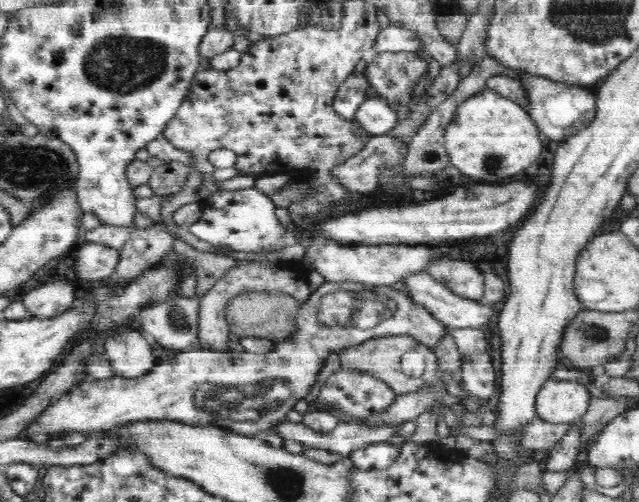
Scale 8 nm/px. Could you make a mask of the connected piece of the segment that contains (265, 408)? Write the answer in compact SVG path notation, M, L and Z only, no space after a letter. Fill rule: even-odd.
M314 282L308 301L302 302L299 311L298 332L289 341L273 341L273 348L265 354L252 352L216 352L197 347L180 350L166 363L155 365L150 373L128 379L114 375L108 379L92 379L78 383L64 397L48 407L44 415L30 425L28 437L34 442L46 444L48 437L60 435L62 431L111 431L116 427L128 427L135 421L168 420L192 426L218 426L245 436L263 436L280 421L286 420L294 405L304 399L314 387L318 374L325 366L330 353L339 353L348 346L360 345L368 339L388 335L411 335L422 345L434 349L448 332L448 327L436 320L422 305L417 305L406 291L396 291L390 285L366 288L363 283Z

